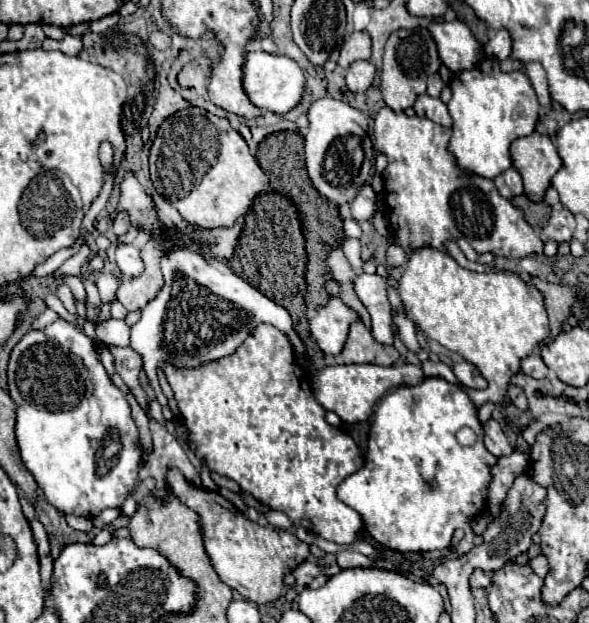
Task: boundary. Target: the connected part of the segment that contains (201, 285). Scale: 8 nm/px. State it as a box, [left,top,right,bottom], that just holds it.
[131,245,303,407]

